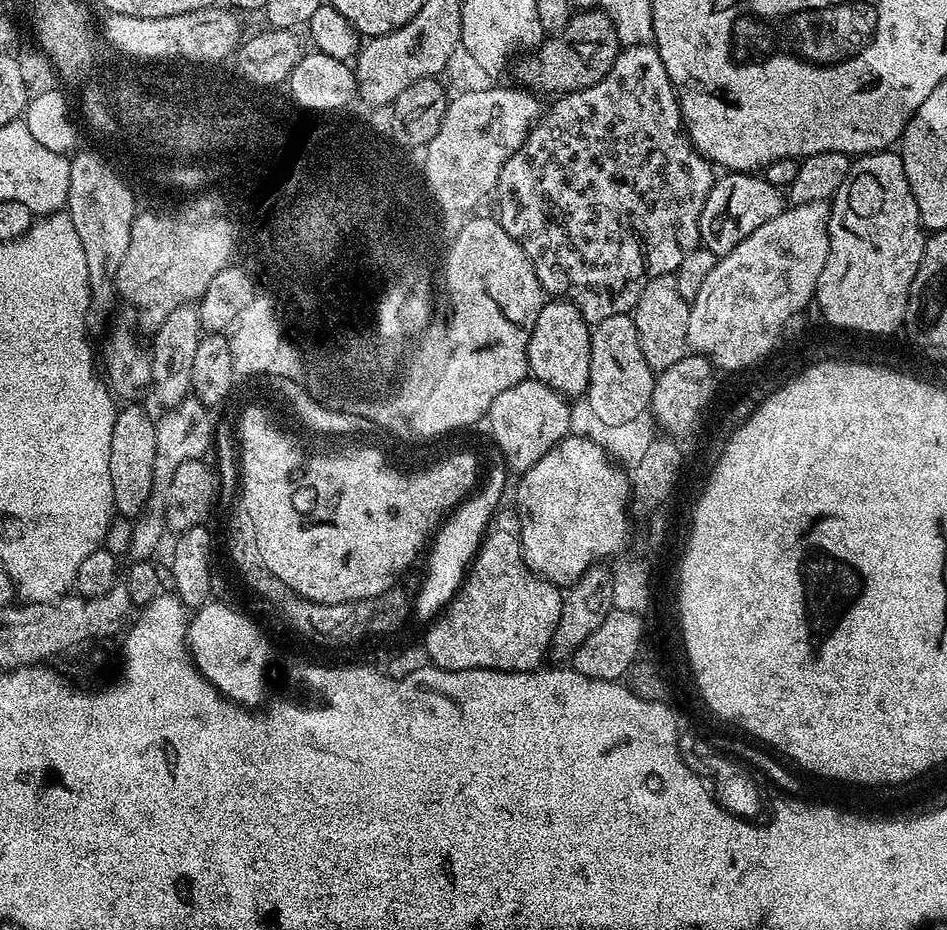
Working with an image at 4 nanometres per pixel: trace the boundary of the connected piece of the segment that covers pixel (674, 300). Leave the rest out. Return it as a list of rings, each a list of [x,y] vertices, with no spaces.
[[[675,275],[654,278],[642,290],[636,307],[630,315],[638,330],[638,342],[642,346],[642,358],[652,367],[653,373],[660,373],[674,362],[678,362],[689,351],[688,347],[688,309],[689,301],[680,290],[680,281]]]

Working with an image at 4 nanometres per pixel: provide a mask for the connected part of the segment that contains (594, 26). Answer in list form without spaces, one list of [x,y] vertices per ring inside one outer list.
[[[601,7],[580,10],[572,15],[564,29],[549,35],[539,47],[525,55],[528,57],[516,68],[516,76],[521,80],[517,81],[525,89],[536,94],[577,92],[594,86],[602,82],[602,78],[606,78],[621,47],[618,34],[615,33],[614,22]]]

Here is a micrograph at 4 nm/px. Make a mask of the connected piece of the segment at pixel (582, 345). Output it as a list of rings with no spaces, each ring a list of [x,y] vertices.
[[[552,298],[535,313],[528,346],[528,371],[531,379],[541,380],[565,398],[580,398],[590,382],[590,342],[592,328],[569,300]]]

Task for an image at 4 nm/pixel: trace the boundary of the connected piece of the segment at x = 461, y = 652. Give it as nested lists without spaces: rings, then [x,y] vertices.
[[[492,530],[480,543],[460,591],[448,604],[444,620],[438,617],[428,624],[422,645],[428,651],[429,661],[437,668],[531,672],[539,669],[549,655],[563,600],[557,585],[528,569],[515,531]]]

